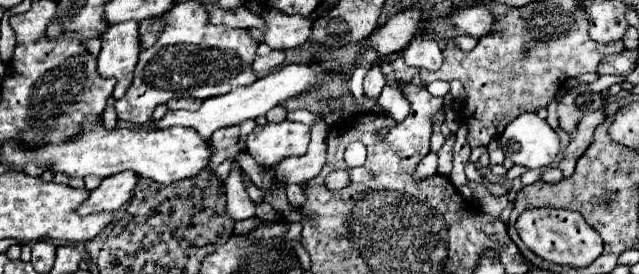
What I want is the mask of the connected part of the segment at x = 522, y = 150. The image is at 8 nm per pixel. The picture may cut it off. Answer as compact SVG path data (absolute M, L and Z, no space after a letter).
M523 113L515 117L499 139L503 153L517 165L537 169L549 165L559 151L559 137L539 119L535 113Z

